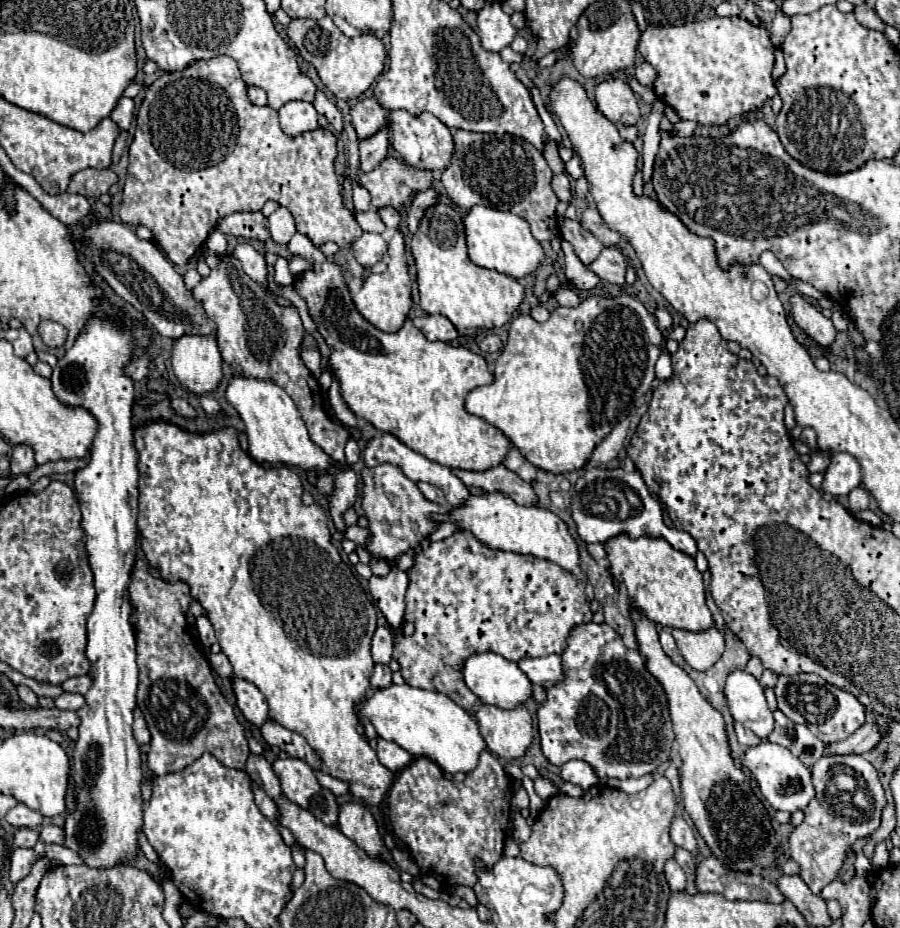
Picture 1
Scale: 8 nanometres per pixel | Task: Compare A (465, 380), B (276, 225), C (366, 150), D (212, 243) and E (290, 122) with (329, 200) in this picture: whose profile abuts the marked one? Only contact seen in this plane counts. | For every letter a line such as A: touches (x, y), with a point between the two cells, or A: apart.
A: touches (308, 238)
B: touches (292, 215)
C: apart
D: touches (208, 237)
E: touches (289, 134)

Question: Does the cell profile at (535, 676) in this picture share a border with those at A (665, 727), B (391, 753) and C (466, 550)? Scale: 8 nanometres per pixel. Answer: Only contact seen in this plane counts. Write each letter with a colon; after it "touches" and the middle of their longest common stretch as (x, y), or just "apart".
A: touches (562, 673)
B: apart
C: touches (537, 656)

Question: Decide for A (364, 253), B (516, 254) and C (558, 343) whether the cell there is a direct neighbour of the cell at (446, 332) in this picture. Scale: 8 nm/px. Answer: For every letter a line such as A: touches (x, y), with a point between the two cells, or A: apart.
A: apart
B: apart
C: apart

